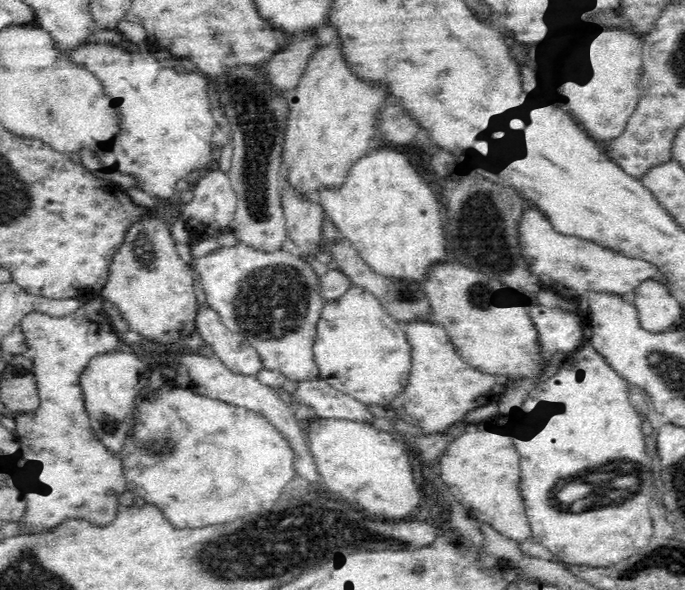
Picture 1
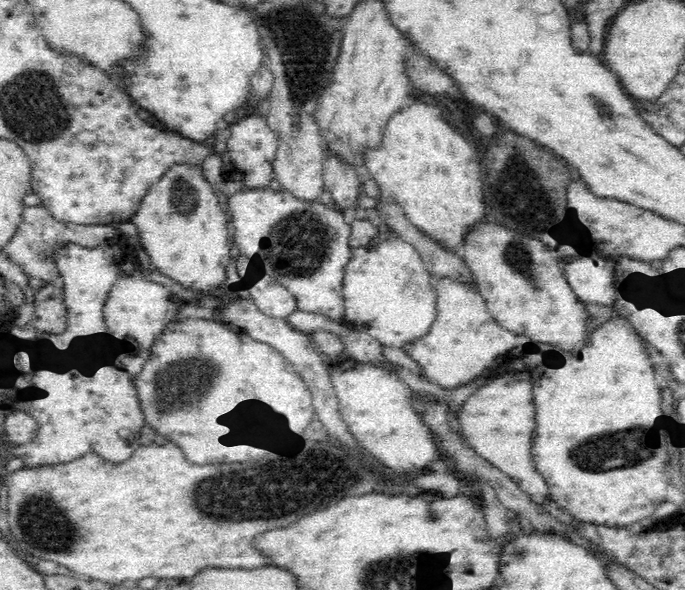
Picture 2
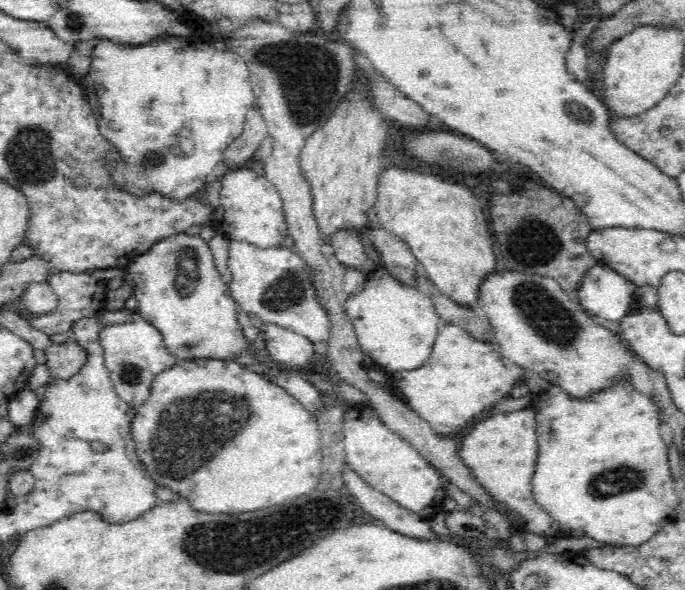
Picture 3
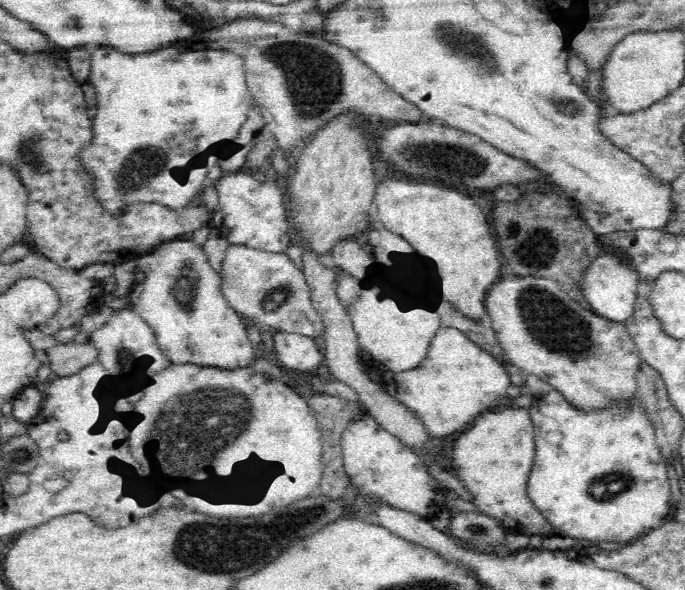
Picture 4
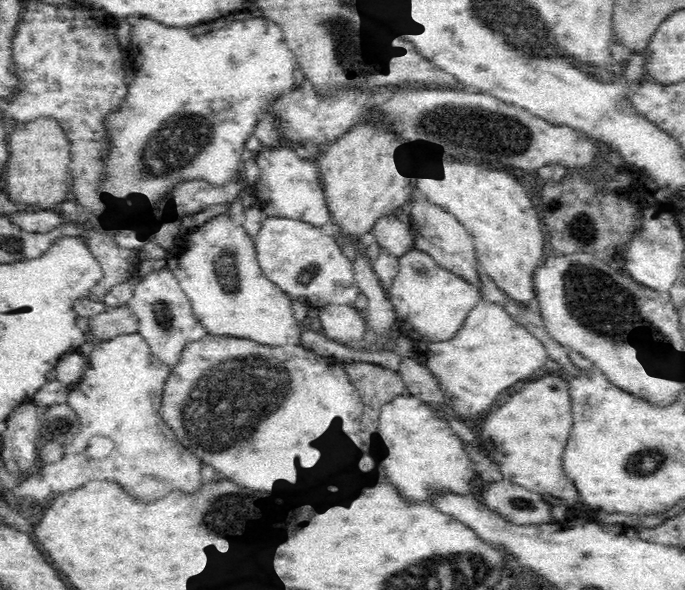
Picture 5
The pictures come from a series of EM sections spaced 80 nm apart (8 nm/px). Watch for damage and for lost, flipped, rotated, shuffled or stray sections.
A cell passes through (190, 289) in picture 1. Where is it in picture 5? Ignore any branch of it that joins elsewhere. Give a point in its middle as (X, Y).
(216, 265)

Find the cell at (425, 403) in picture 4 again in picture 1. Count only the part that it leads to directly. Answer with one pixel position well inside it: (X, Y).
(442, 389)

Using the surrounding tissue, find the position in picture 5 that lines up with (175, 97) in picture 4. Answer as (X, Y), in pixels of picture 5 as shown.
(218, 65)

